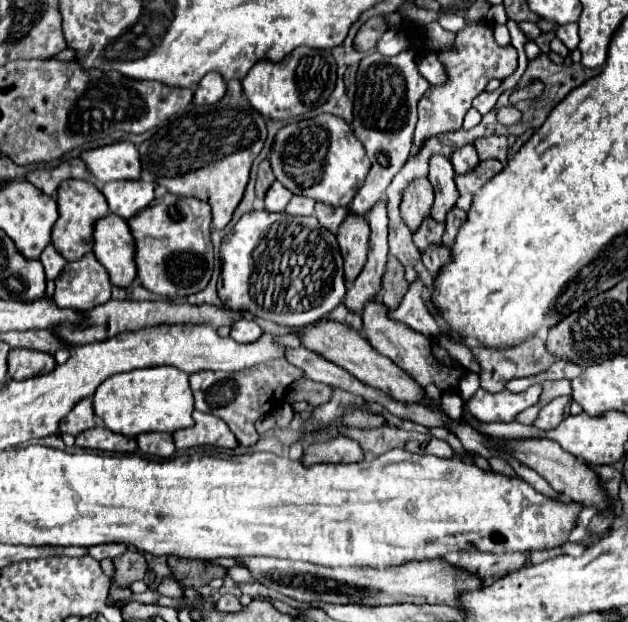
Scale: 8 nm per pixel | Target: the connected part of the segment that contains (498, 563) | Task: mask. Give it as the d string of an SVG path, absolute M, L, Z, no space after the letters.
M459 551L445 557L455 569L471 571L475 577L483 579L483 587L489 587L493 581L505 577L511 571L521 569L529 563L529 553L479 553L479 551Z

